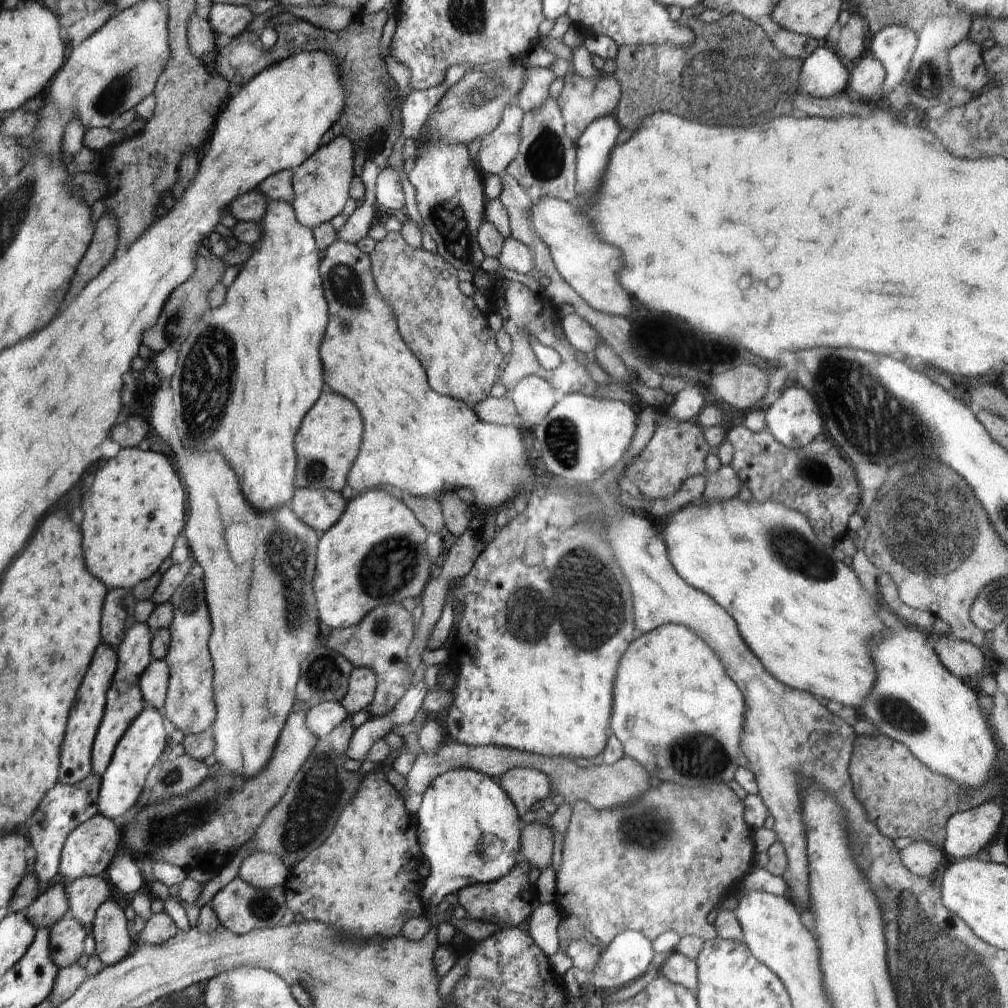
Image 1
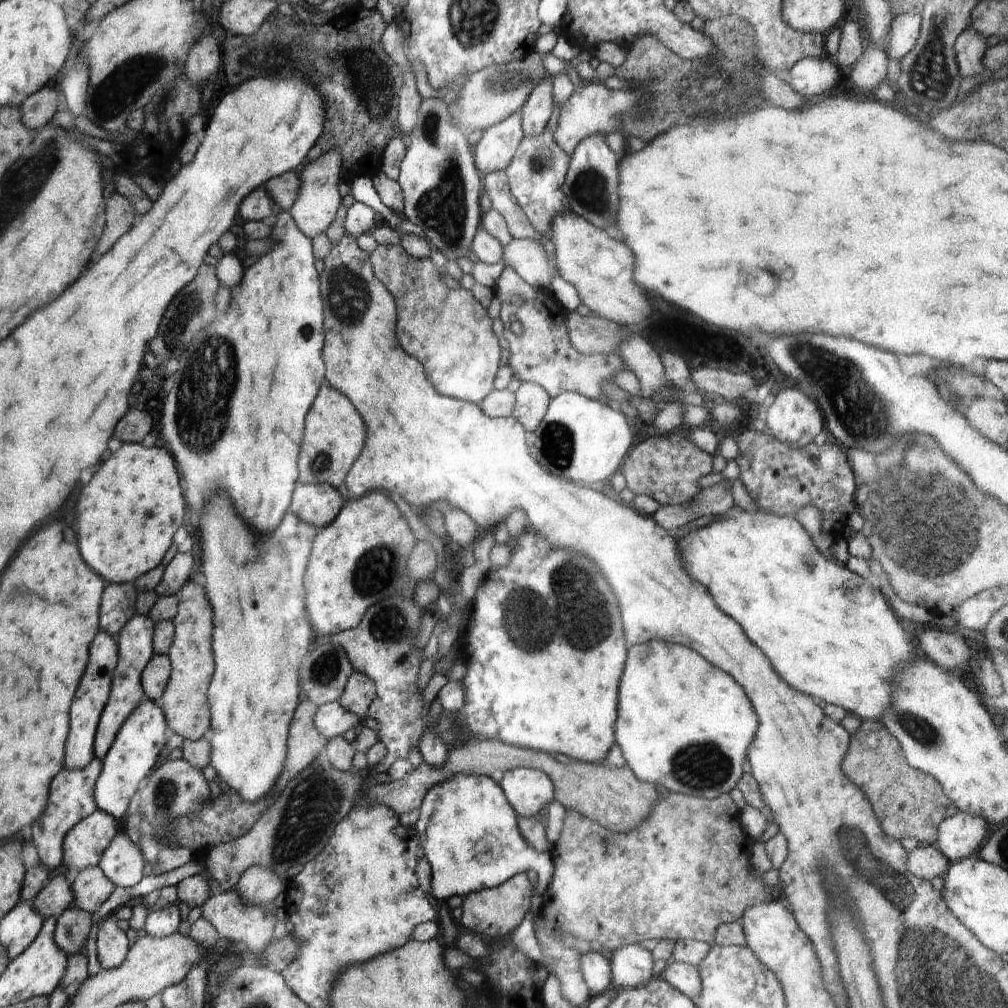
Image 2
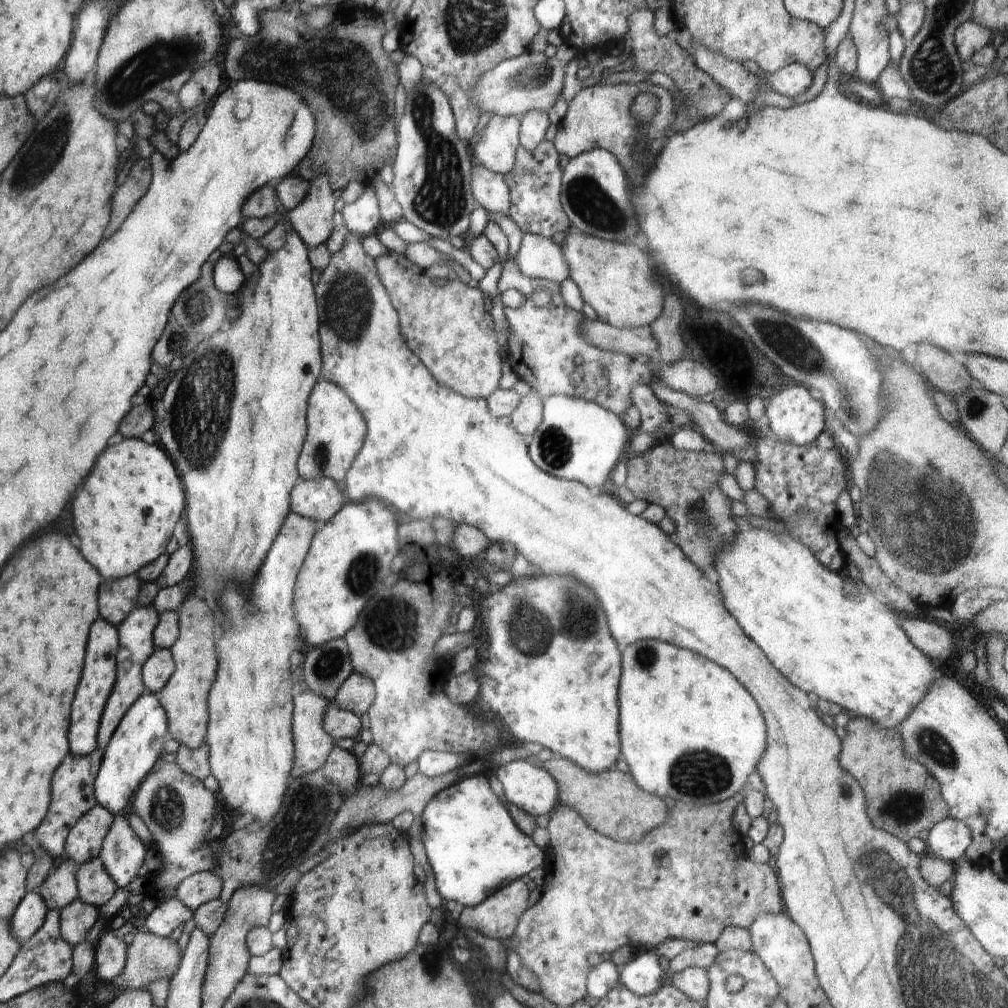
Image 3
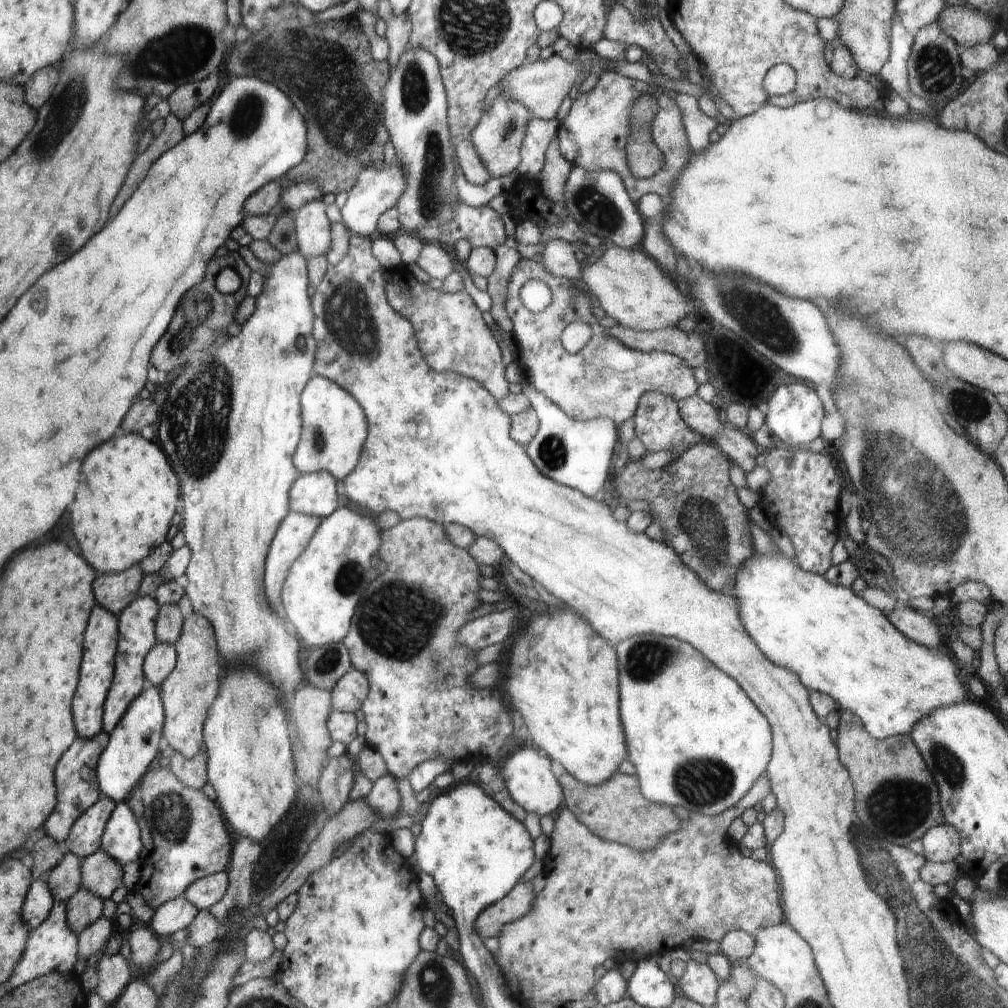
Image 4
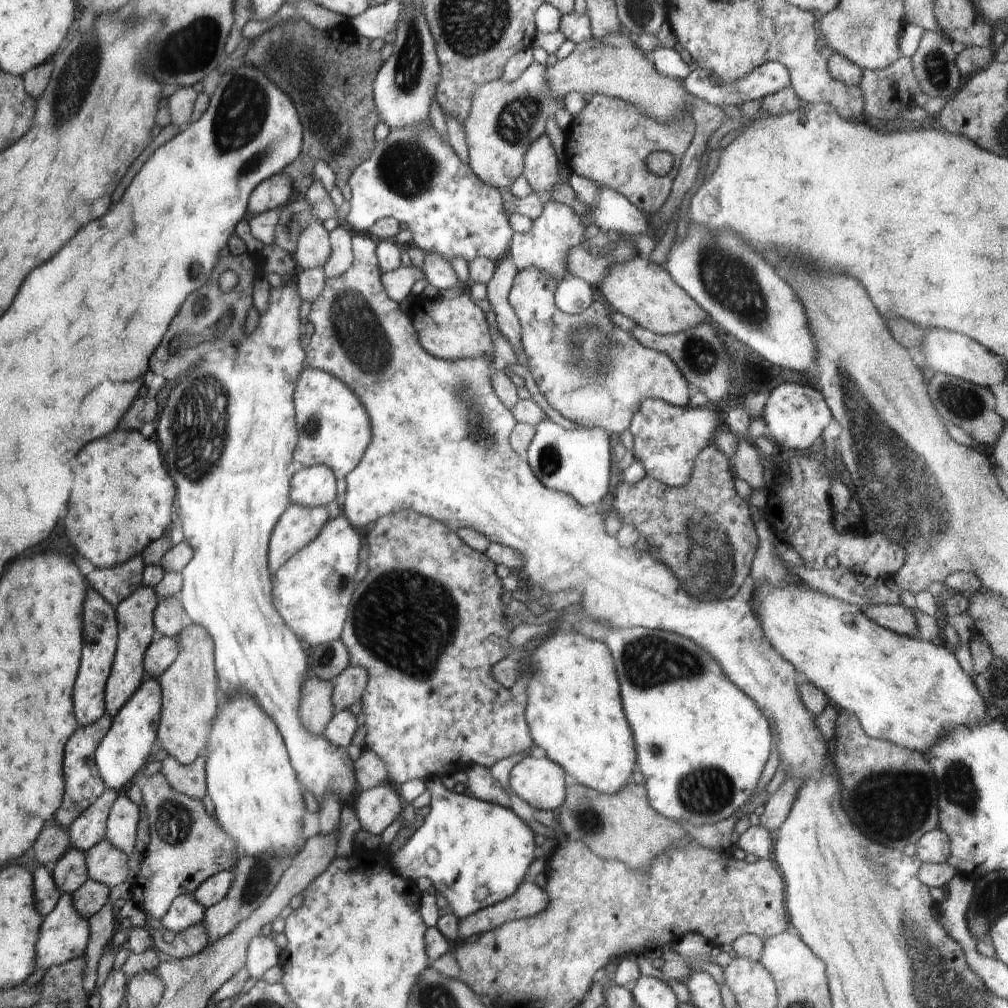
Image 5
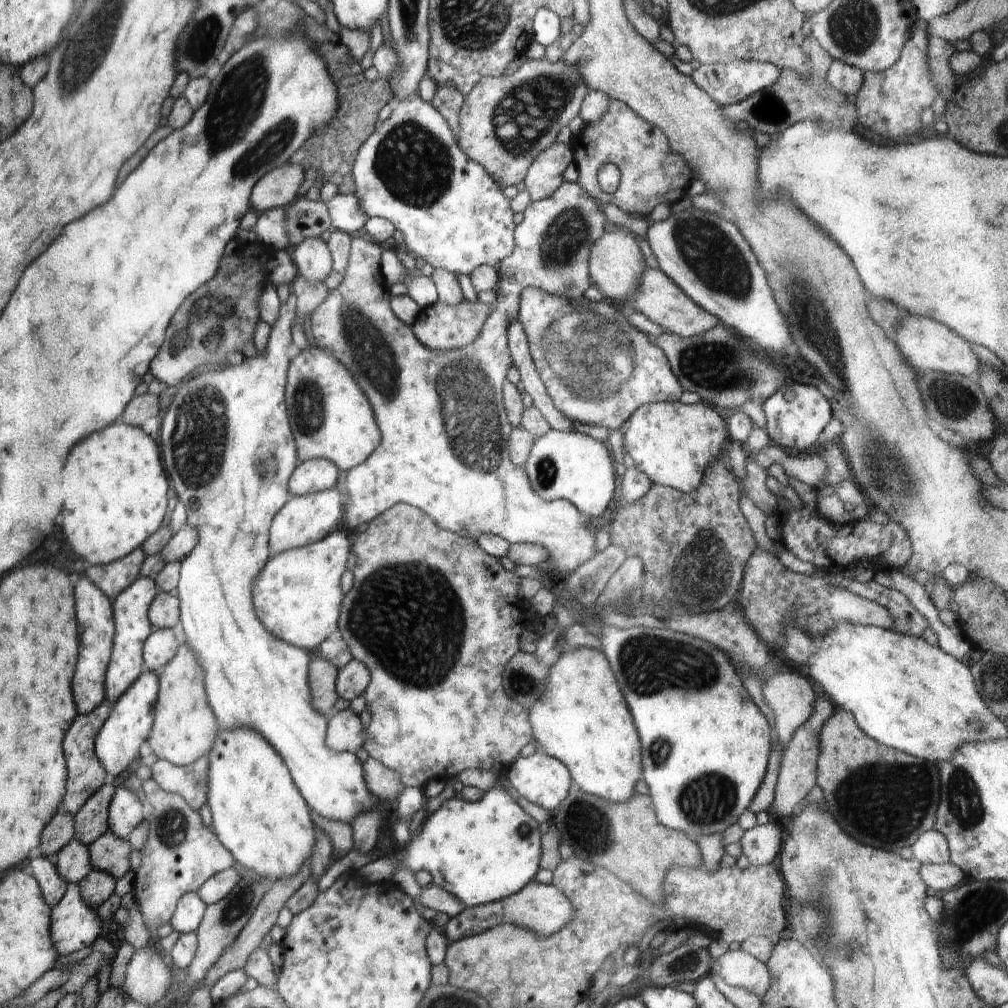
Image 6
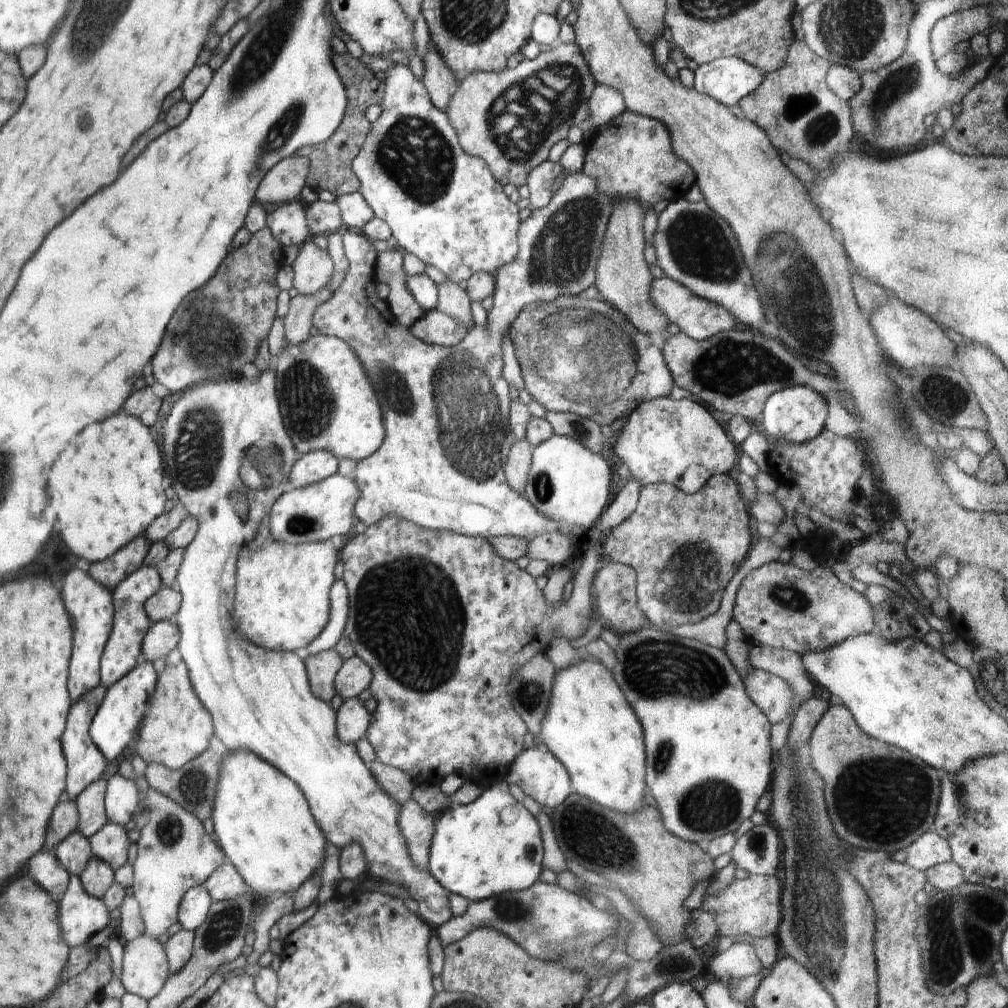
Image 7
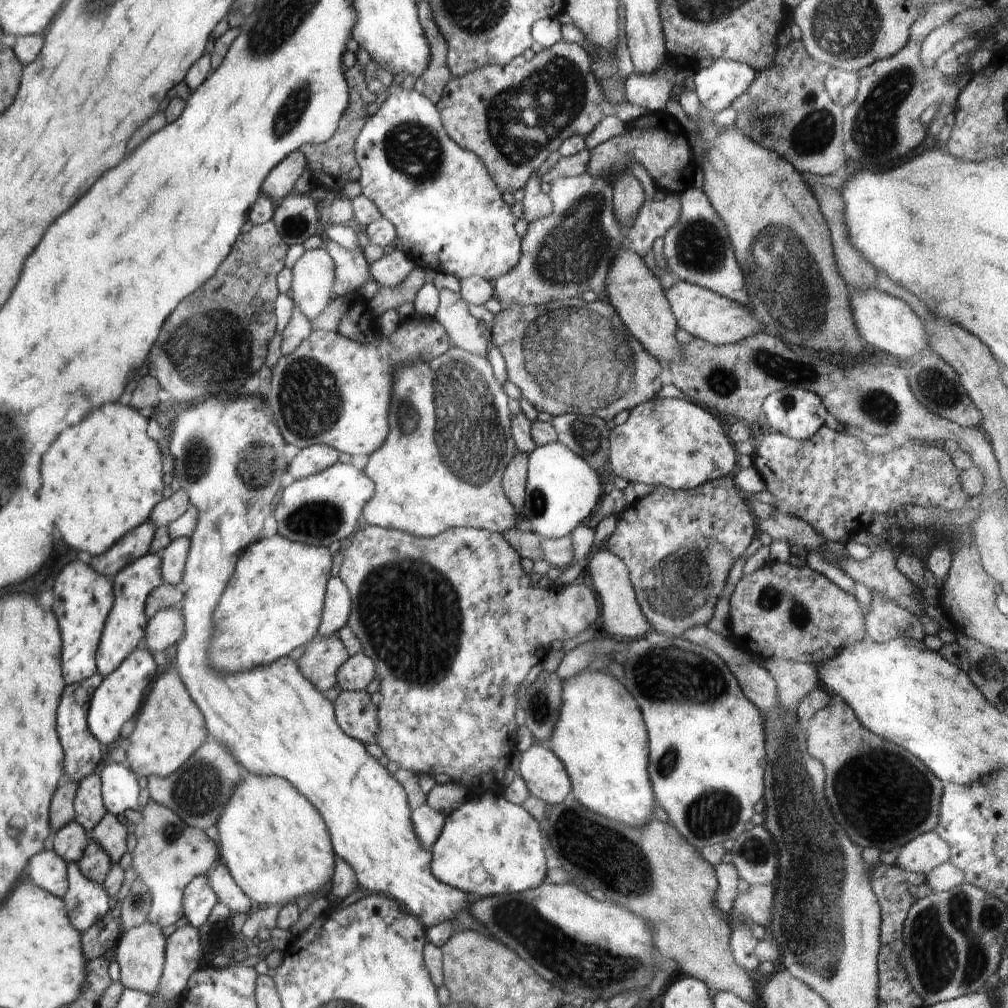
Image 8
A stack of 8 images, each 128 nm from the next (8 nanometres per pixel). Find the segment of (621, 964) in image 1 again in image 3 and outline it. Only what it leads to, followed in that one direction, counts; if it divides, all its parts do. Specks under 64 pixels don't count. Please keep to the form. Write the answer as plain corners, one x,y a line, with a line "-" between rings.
655,951
634,952
632,958
620,967
619,982
636,995
655,993
668,980

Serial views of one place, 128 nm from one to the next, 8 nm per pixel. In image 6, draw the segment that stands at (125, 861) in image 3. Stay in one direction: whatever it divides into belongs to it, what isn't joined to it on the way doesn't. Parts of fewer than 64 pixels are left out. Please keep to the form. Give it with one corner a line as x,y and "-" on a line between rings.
118,787
109,806
109,831
118,838
128,840
130,832
147,815
145,802
139,794
126,787

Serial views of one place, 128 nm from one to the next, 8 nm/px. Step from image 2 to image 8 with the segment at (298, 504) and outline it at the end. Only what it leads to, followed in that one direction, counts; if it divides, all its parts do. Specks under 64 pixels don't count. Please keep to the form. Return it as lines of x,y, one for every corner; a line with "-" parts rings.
310,445
300,449
288,462
287,471
295,480
305,479
338,462
339,452
328,445

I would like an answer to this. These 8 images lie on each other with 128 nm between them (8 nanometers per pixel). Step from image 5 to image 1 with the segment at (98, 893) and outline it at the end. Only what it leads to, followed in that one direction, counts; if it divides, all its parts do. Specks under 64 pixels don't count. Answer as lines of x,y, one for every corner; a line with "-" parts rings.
70,909
54,924
50,934
52,959
58,968
66,968
83,961
82,950
86,932

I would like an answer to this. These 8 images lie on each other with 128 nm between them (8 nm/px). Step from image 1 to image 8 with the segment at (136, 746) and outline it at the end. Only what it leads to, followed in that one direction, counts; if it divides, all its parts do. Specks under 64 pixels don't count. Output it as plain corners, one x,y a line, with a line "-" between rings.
144,646
130,653
126,660
98,686
89,708
88,723
94,738
97,738
99,743
102,742
102,746
110,746
119,740
118,736
120,736
124,722
130,722
132,716
140,710
144,694
154,682
156,668
157,665
150,650

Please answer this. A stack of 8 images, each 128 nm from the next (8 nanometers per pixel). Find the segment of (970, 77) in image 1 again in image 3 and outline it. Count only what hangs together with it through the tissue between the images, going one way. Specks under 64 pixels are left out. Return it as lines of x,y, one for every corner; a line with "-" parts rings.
964,21
954,31
955,45
962,62
970,63
972,55
991,44
991,31
976,21

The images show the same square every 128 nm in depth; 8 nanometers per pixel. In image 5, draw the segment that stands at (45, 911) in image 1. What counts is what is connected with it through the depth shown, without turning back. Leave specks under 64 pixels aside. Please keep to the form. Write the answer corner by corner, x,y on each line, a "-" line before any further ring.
70,846
65,855
56,861
53,878
62,894
72,894
80,889
90,879
85,852

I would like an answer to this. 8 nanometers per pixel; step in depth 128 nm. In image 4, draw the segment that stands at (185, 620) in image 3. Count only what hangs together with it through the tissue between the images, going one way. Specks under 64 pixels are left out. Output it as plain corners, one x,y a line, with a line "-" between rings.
198,613
184,619
181,635
173,645
177,654
176,666
159,686
165,710
163,745
170,745
182,756
192,758
204,749
202,726
221,685
222,664
218,661
219,648
214,627

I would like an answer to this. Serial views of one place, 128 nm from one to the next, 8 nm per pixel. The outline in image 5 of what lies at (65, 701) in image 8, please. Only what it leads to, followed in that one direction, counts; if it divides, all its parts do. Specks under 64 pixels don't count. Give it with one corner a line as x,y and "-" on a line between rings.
108,715
91,725
78,726
74,738
70,738
70,746
66,746
66,806
58,810
58,818
55,818
55,824
63,829
68,830
74,820
105,792
106,786
93,754
110,727
111,718

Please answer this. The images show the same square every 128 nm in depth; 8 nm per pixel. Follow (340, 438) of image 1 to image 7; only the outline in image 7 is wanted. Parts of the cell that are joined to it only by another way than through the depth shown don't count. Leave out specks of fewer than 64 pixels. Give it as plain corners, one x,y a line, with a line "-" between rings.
328,335
311,336
306,342
289,343
273,364
282,422
298,454
328,451
339,461
350,458
358,462
381,447
385,426
378,398
347,342

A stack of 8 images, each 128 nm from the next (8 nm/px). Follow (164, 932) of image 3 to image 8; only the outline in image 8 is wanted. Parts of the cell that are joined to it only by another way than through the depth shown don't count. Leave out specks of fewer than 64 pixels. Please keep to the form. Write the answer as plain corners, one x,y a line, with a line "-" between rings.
200,875
193,878
193,881
186,886
183,892
183,911
190,925
199,929
211,913
211,908
219,901
216,893
212,890
212,887
207,883
208,876

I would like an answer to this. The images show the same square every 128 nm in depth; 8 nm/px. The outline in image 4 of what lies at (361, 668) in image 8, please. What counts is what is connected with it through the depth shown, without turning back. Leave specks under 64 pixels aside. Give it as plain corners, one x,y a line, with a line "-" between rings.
350,667
350,670
339,678
339,681
331,690
332,710
345,713
355,713
360,710
362,703
369,693
369,682
367,676

